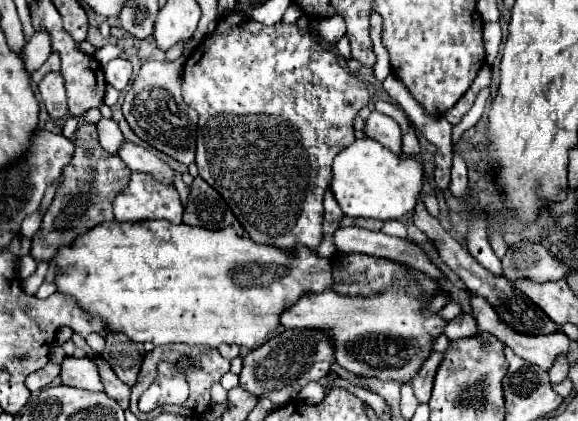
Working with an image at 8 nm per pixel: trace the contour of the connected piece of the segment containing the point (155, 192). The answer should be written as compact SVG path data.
M132 172L130 184L114 198L114 216L118 222L164 218L172 224L182 222L182 202L172 184L158 184L154 176Z

